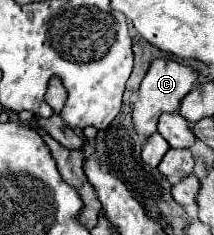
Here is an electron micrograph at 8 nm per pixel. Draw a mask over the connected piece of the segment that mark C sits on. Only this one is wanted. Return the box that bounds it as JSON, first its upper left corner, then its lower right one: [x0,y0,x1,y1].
[133,58,197,136]

